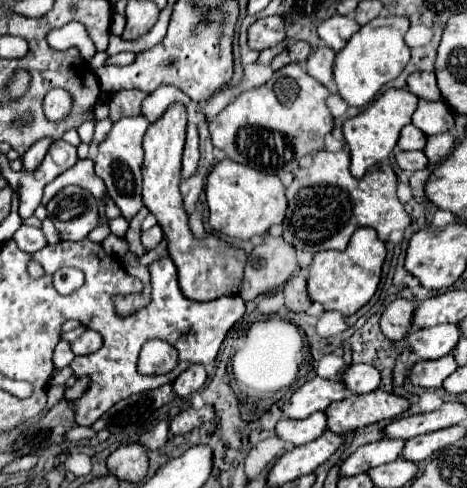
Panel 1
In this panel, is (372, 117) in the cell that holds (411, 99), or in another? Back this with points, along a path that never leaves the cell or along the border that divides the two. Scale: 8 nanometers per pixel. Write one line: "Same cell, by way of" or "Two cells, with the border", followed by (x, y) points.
Same cell, by way of (375, 122)

